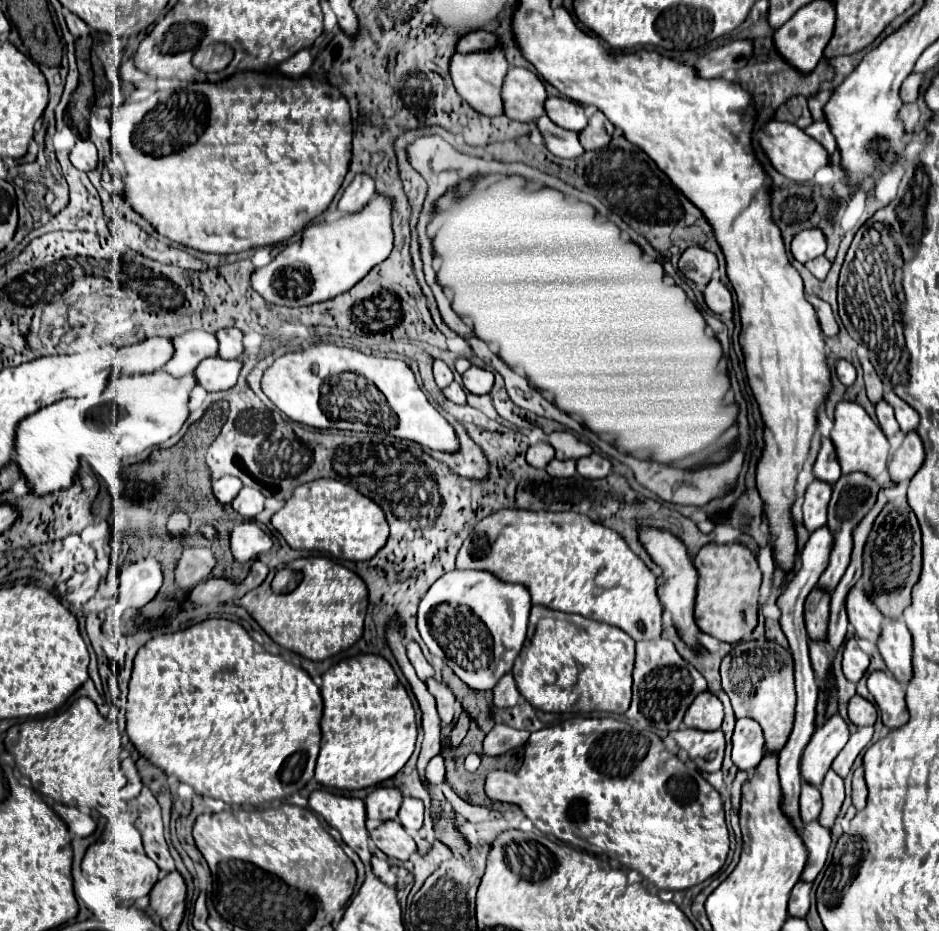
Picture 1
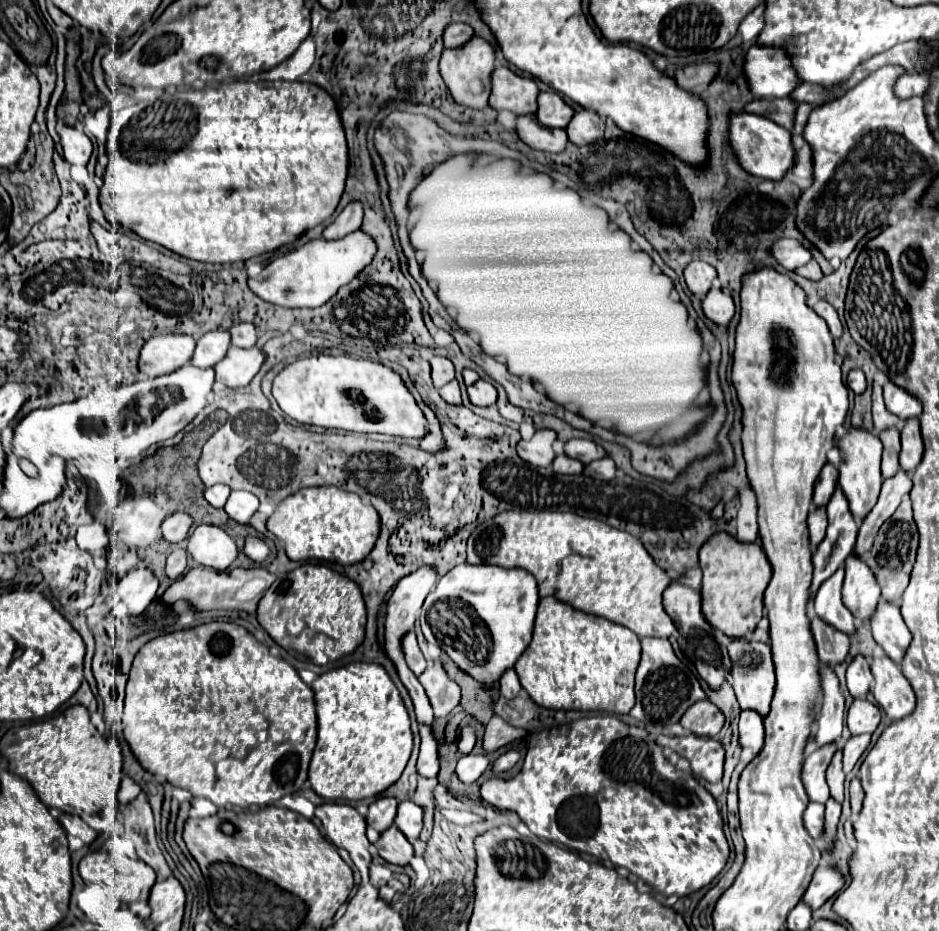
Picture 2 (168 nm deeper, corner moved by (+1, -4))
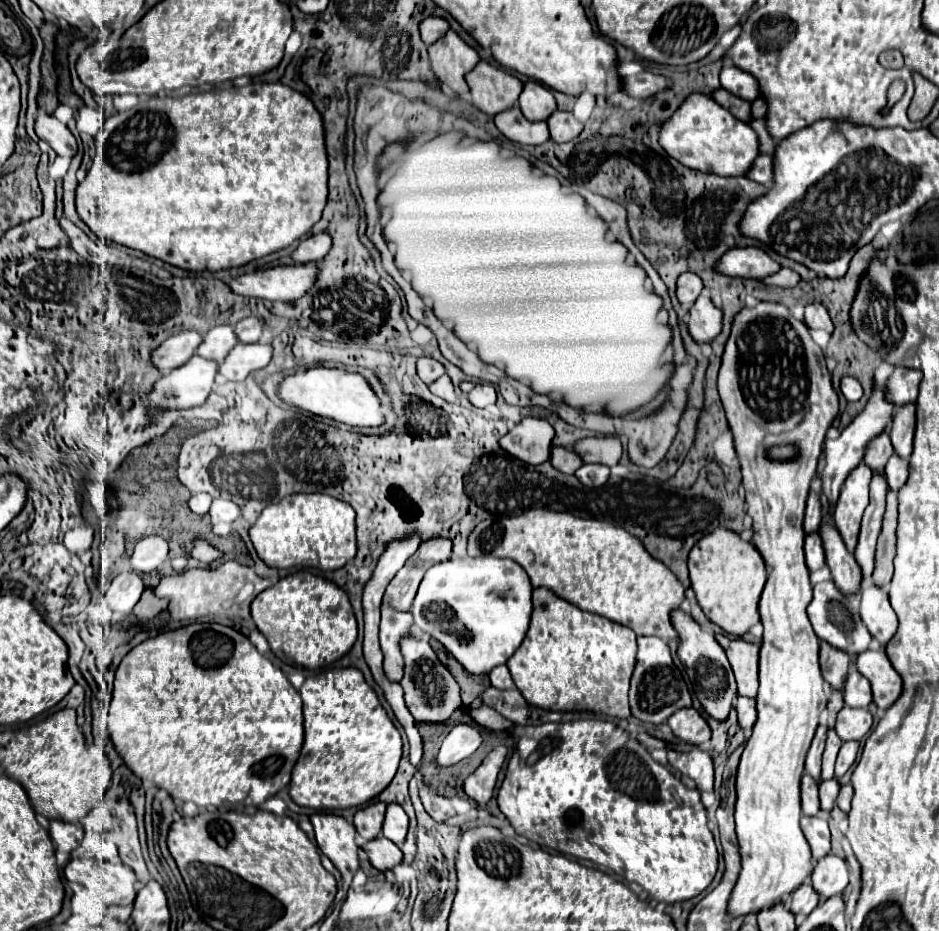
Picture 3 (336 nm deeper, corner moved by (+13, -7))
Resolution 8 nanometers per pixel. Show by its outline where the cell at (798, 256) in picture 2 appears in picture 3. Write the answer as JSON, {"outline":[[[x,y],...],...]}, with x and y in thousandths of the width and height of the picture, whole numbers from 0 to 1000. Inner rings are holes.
{"outline":[[[780,265],[769,274],[769,278],[765,278],[765,282],[760,282],[760,291],[767,295],[807,302],[829,289],[831,285],[807,265]]]}

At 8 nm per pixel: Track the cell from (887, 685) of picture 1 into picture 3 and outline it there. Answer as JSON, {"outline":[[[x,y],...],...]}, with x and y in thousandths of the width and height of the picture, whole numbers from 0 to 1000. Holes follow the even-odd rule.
{"outline":[[[941,697],[920,699],[914,704],[914,721],[927,729],[931,755],[937,762],[946,762],[961,742],[961,727],[946,710]]]}

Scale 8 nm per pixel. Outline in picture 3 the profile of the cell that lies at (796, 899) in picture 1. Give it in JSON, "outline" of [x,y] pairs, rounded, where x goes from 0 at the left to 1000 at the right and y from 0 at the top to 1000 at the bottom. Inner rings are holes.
{"outline":[[[880,918],[873,925],[869,925],[865,936],[865,951],[875,961],[875,966],[882,966],[884,961],[892,961],[903,951],[903,927],[897,921]]]}

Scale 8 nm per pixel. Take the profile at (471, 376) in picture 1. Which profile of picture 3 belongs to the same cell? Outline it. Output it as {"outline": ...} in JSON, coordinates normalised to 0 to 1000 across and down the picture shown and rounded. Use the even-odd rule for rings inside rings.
{"outline":[[[511,411],[507,414],[503,420],[501,420],[501,433],[505,437],[520,437],[520,435],[526,435],[528,433],[528,418],[524,414],[518,414],[518,411]]]}

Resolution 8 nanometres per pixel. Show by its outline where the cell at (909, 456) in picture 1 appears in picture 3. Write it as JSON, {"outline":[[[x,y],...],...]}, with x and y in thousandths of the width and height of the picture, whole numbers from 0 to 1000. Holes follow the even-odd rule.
{"outline":[[[965,433],[956,437],[956,441],[952,444],[952,454],[948,459],[948,472],[954,489],[961,489],[961,493],[967,493],[971,489],[973,459],[976,459],[976,433]]]}

